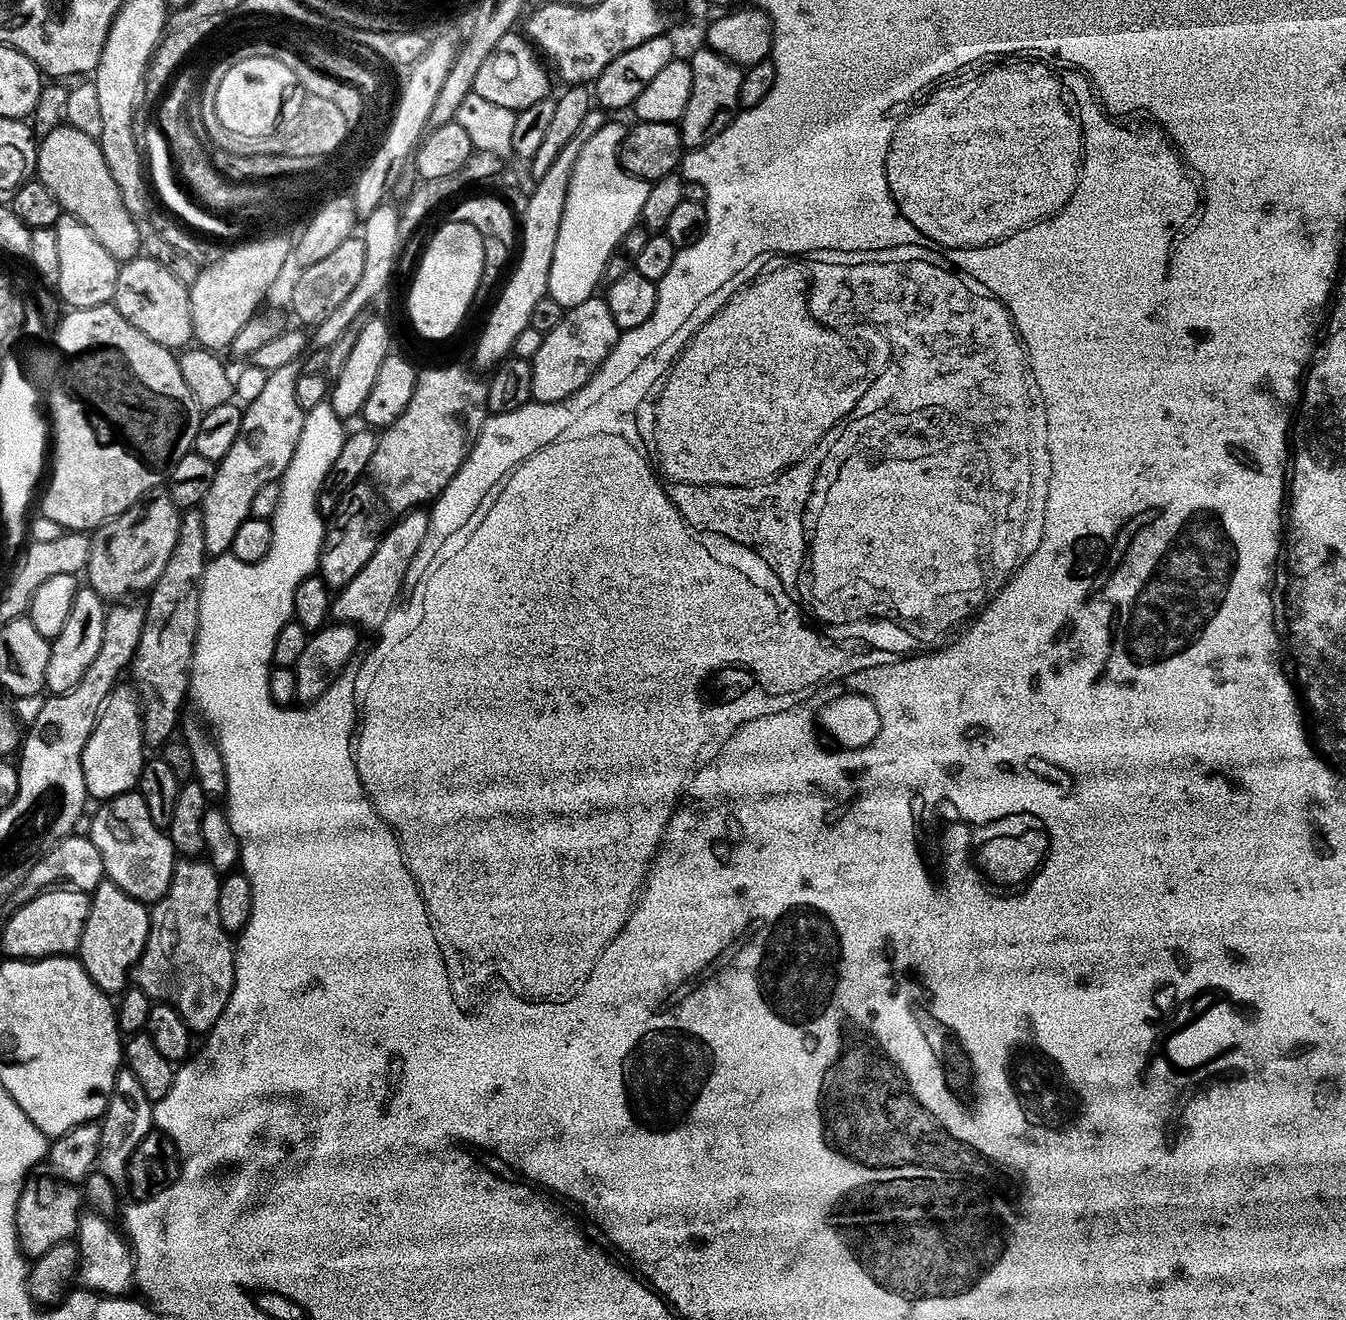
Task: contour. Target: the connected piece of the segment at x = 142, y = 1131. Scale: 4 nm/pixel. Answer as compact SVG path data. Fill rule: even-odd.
M122 1068L115 1076L114 1086L107 1098L107 1106L99 1121L99 1158L97 1171L118 1186L127 1181L129 1160L146 1134L153 1131L153 1101L146 1098L142 1086L132 1071Z

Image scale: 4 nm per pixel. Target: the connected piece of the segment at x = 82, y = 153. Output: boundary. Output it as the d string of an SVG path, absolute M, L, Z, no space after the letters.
M61 126L52 132L43 133L36 153L36 172L40 181L56 195L61 209L67 215L76 216L86 226L90 226L90 234L94 234L94 238L98 238L98 242L102 242L102 246L110 250L117 262L131 260L141 251L142 231L140 232L139 226L136 225L139 224L137 217L132 216L130 210L126 210L122 194L102 158L100 145L93 137L82 134L82 130L71 126Z

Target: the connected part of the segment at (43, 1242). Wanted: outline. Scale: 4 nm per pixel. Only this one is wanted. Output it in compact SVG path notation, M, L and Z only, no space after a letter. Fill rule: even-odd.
M47 1170L29 1172L16 1207L16 1243L21 1253L35 1258L46 1254L58 1242L72 1240L82 1223L80 1204L82 1208L82 1192L77 1185L68 1184Z

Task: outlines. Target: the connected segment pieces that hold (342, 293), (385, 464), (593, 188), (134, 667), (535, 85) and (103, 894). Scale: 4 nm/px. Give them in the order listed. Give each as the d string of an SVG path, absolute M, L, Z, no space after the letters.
M353 234L346 238L346 242L337 246L327 258L303 265L299 269L300 277L292 284L292 312L301 320L297 321L304 326L326 322L329 314L358 287L365 262L366 246L363 235Z
M456 364L445 368L421 367L417 371L414 394L410 394L406 410L379 433L378 450L374 450L368 467L370 477L396 514L431 505L446 490L488 421L487 393L488 385L483 379Z
M604 123L602 130L598 130L598 134L594 134L594 138L590 138L590 142L586 142L586 146L582 146L582 154L578 154L578 162L574 162L574 174L570 178L570 190L566 194L566 210L562 210L562 226L558 226L558 243L554 246L554 262L550 262L550 282L548 283L548 295L552 296L554 302L558 302L565 310L586 302L597 291L596 287L601 287L604 279L604 267L608 265L609 258L619 249L622 238L631 228L637 227L640 211L646 203L649 181L634 178L620 164L620 143L624 141L625 131L625 125Z
M188 510L180 517L180 533L178 534L178 542L174 546L174 554L170 554L170 562L166 562L166 570L162 570L162 574L158 578L158 582L153 584L147 593L146 611L144 613L144 625L142 626L142 638L138 638L138 646L136 647L136 656L132 659L130 665L130 676L134 681L136 695L140 698L140 721L144 724L144 743L149 749L159 749L161 746L173 739L174 733L177 731L182 713L185 711L184 699L187 701L190 696L190 677L192 674L192 650L196 646L196 635L198 634L198 626L200 625L200 584L204 581L204 570L210 557L206 550L206 530L204 529L204 514L200 510Z
M510 31L506 38L502 38L502 42L496 44L490 58L486 58L486 62L482 62L482 66L479 67L478 74L474 74L472 90L481 98L487 98L489 102L506 106L517 113L526 106L534 106L534 102L549 99L551 92L548 91L552 88L553 77L533 45L523 35L516 35L515 31Z
M105 878L100 881L99 886L90 894L88 901L88 913L82 930L78 959L81 966L90 974L90 978L99 988L109 994L119 994L129 987L130 973L136 967L138 958L148 941L148 922L150 912L140 901L130 898L130 894L123 892L112 881Z

